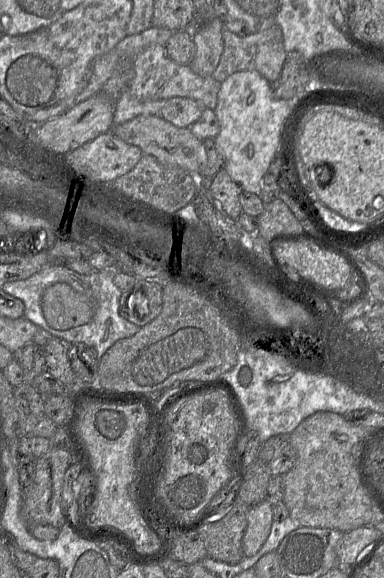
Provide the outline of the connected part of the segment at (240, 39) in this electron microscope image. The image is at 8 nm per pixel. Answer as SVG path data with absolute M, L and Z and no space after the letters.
M271 26L268 29L247 36L238 36L223 27L222 36L224 41L223 53L218 66L212 74L217 82L223 82L228 76L237 71L257 71L270 83L275 83L279 79L287 59L282 31L279 26Z

